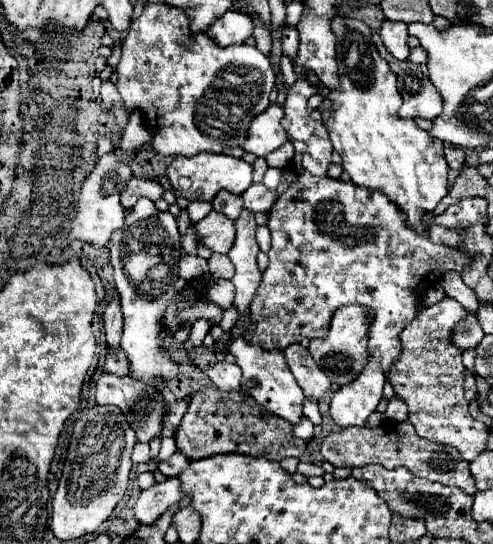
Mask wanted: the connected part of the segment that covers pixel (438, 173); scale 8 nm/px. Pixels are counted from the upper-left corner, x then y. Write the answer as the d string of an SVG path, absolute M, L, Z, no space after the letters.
M337 16L333 20L333 32L337 36L341 90L329 92L331 110L321 116L333 148L343 158L343 170L349 172L355 186L387 194L407 214L407 226L413 232L425 234L427 226L423 218L449 192L449 166L443 156L443 142L419 130L411 118L399 116L401 96L397 92L397 78L371 42L371 28L361 20Z

